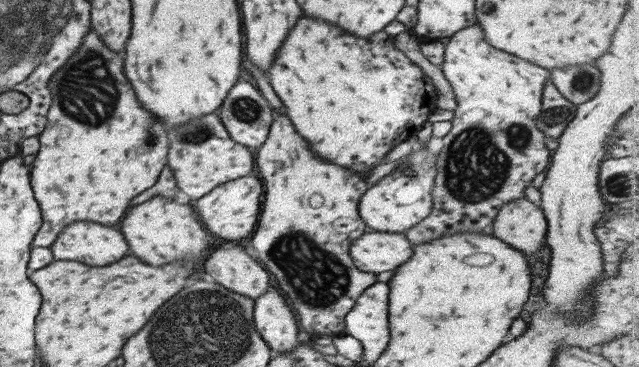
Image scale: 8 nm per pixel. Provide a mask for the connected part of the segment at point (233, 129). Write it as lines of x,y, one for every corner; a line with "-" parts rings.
238,81
229,89
217,117
227,135
250,150
265,141
271,125
271,107
248,82

